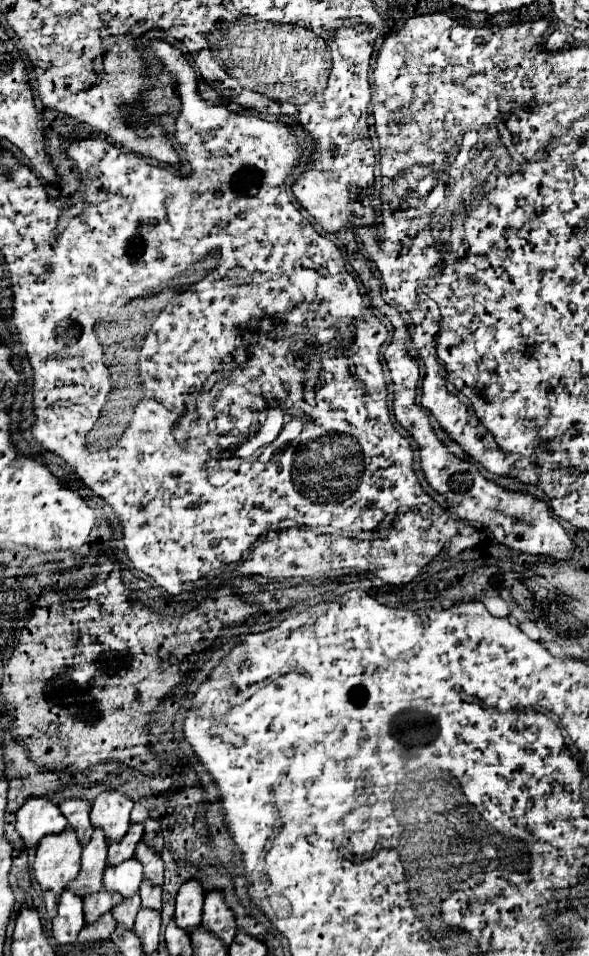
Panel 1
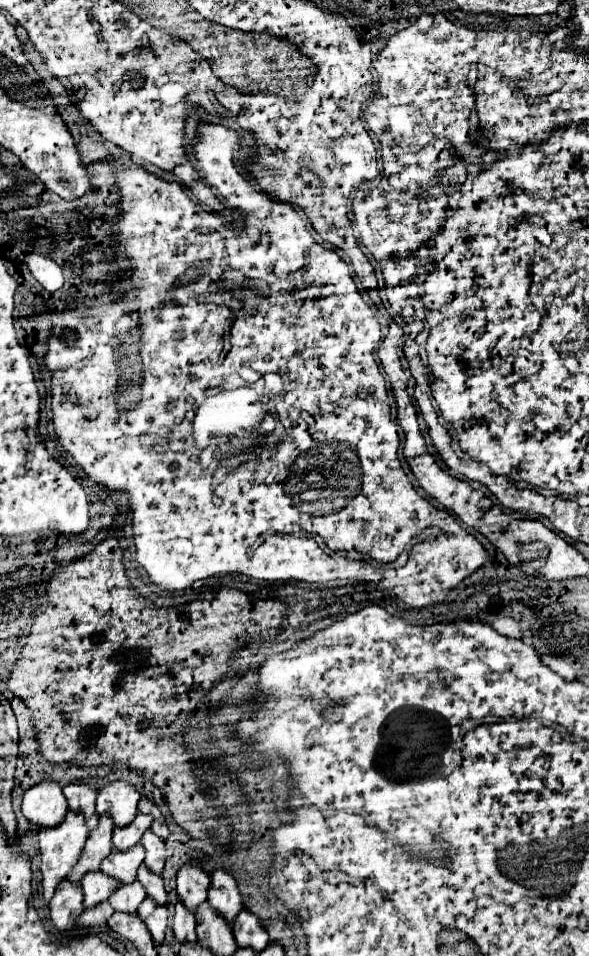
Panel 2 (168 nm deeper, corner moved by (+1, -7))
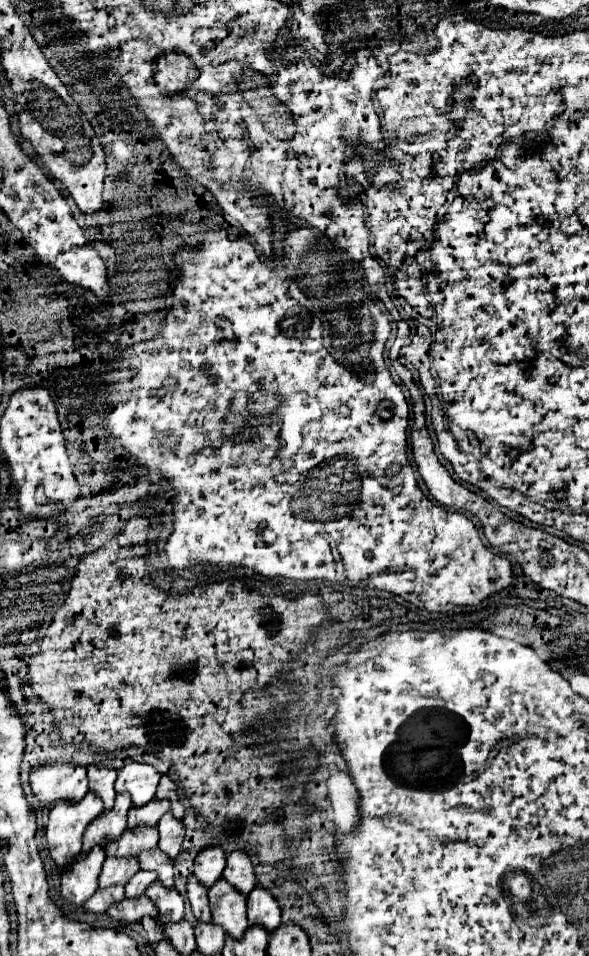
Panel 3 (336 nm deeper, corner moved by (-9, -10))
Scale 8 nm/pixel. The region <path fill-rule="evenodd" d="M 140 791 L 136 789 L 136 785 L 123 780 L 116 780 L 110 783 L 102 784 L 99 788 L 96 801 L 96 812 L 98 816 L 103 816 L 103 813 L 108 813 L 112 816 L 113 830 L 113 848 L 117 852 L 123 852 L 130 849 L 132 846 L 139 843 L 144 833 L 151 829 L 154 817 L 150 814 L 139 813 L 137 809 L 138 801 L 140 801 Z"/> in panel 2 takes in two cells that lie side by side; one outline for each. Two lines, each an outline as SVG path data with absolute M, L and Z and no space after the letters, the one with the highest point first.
M116 780L102 784L97 794L96 812L98 816L108 813L115 826L126 826L139 813L137 805L140 797L136 785L129 781Z
M137 813L131 824L126 826L114 826L113 848L117 852L123 852L139 843L144 833L151 829L154 817L150 814Z

